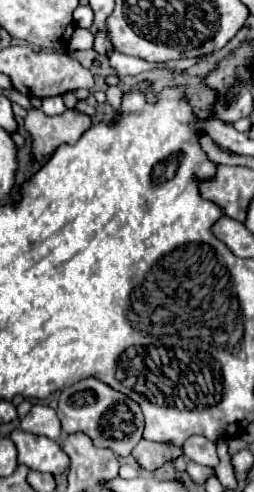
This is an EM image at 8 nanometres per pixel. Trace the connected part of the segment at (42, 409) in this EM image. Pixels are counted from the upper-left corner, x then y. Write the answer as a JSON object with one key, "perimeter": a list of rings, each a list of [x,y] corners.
{"perimeter":[[[34,404],[32,410],[22,418],[20,428],[24,432],[48,436],[50,440],[58,440],[60,434],[62,434],[56,412],[50,406],[46,406],[46,404]]]}

